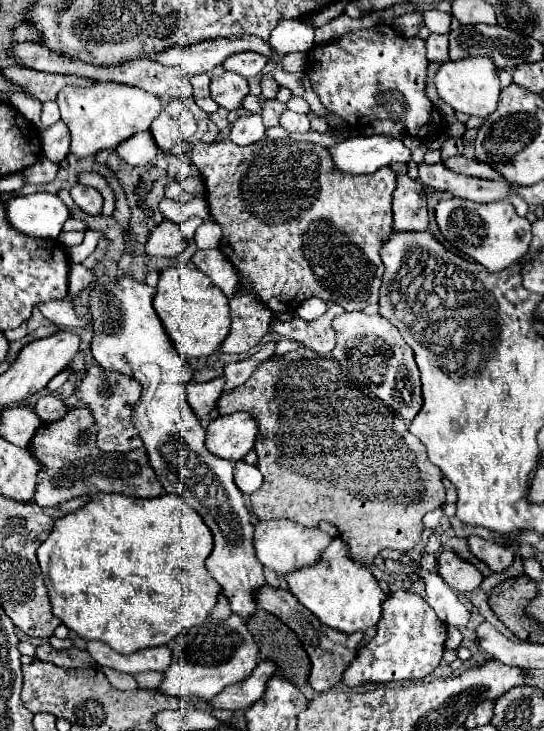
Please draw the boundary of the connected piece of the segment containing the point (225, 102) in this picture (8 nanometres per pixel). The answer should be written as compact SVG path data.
M224 71L216 77L212 77L210 93L212 93L212 99L220 107L232 111L232 109L238 109L242 99L248 95L248 83L242 75L234 75L232 71Z

